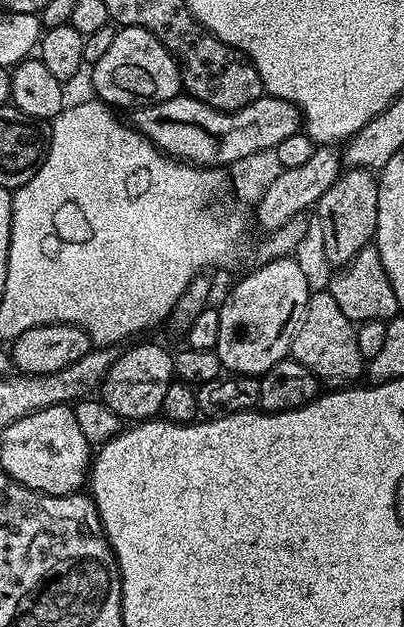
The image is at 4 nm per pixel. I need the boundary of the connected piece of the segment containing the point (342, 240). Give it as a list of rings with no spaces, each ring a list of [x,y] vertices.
[[[346,169],[339,174],[338,179],[320,197],[313,208],[312,215],[318,218],[318,235],[322,238],[322,255],[331,263],[331,268],[341,269],[360,253],[360,249],[371,246],[376,233],[376,205],[378,204],[378,180],[375,172],[370,169]]]

